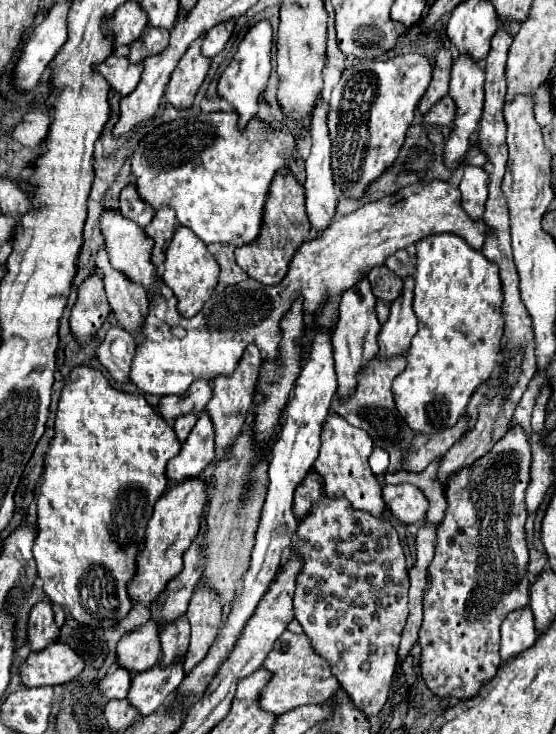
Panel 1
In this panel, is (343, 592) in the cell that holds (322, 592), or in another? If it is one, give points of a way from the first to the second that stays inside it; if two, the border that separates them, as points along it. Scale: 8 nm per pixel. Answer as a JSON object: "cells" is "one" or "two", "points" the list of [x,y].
{"cells":"one","points":[[332,586]]}

